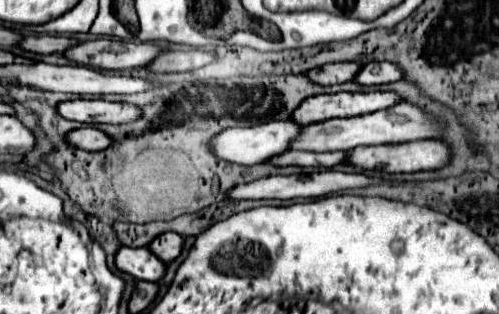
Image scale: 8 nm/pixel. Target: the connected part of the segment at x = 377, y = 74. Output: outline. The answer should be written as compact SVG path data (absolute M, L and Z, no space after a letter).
M371 61L371 63L365 63L357 77L353 81L357 81L359 85L383 85L383 83L391 83L391 81L399 81L403 75L401 75L401 69L393 63L377 63L377 61Z

